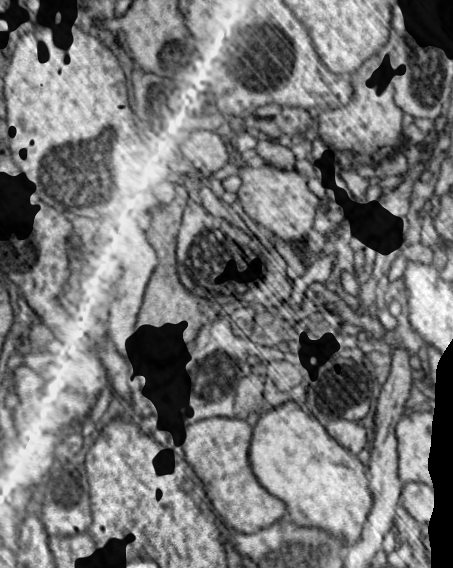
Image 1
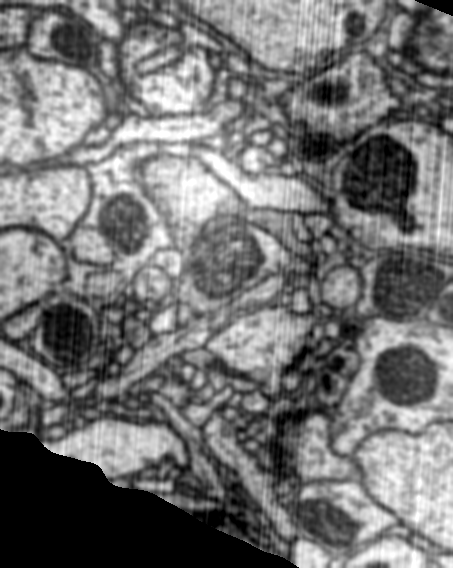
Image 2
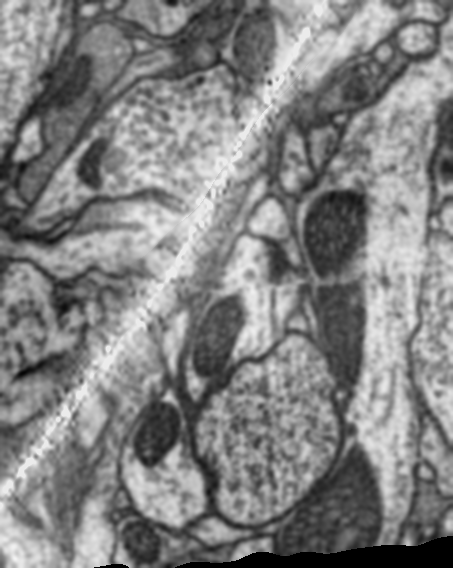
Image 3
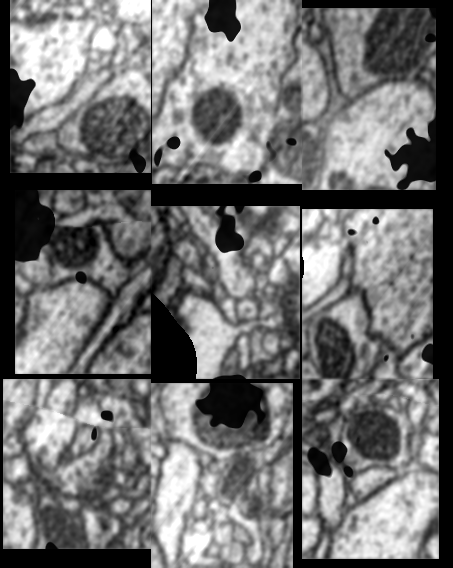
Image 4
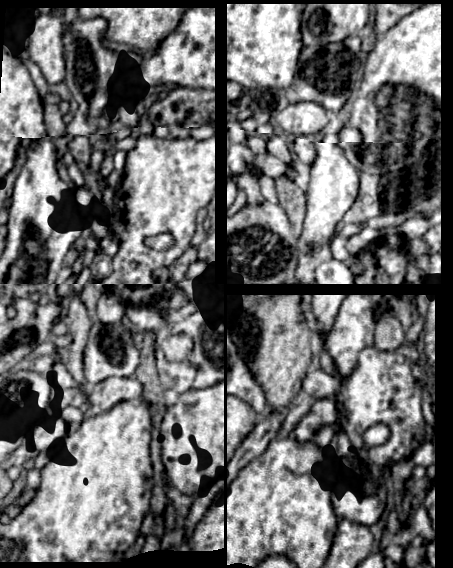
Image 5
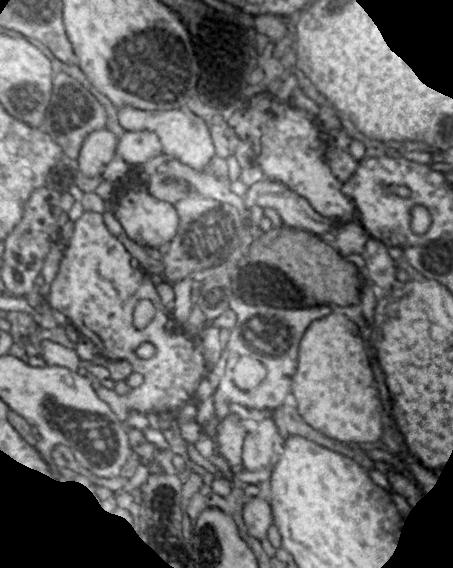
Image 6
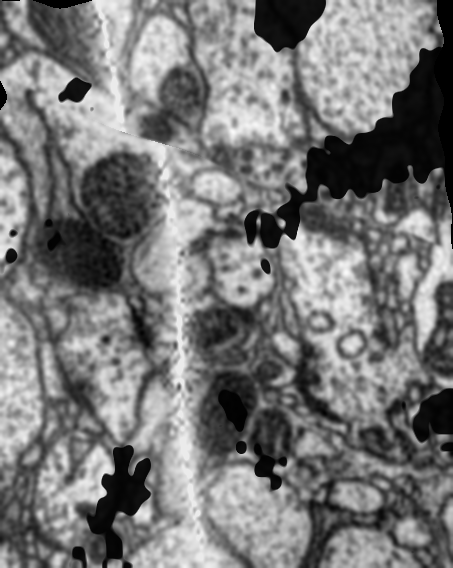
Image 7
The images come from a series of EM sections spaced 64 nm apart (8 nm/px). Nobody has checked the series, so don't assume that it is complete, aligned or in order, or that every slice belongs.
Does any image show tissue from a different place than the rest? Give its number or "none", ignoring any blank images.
3

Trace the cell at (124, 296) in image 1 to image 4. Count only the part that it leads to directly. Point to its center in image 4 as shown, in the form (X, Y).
(180, 470)

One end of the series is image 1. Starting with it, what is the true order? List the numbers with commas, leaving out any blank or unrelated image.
1, 2, 4, 5, 6, 7

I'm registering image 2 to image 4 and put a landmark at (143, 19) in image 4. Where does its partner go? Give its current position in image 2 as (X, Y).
(336, 273)

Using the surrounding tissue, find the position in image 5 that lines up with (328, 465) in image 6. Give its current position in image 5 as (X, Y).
(134, 463)

